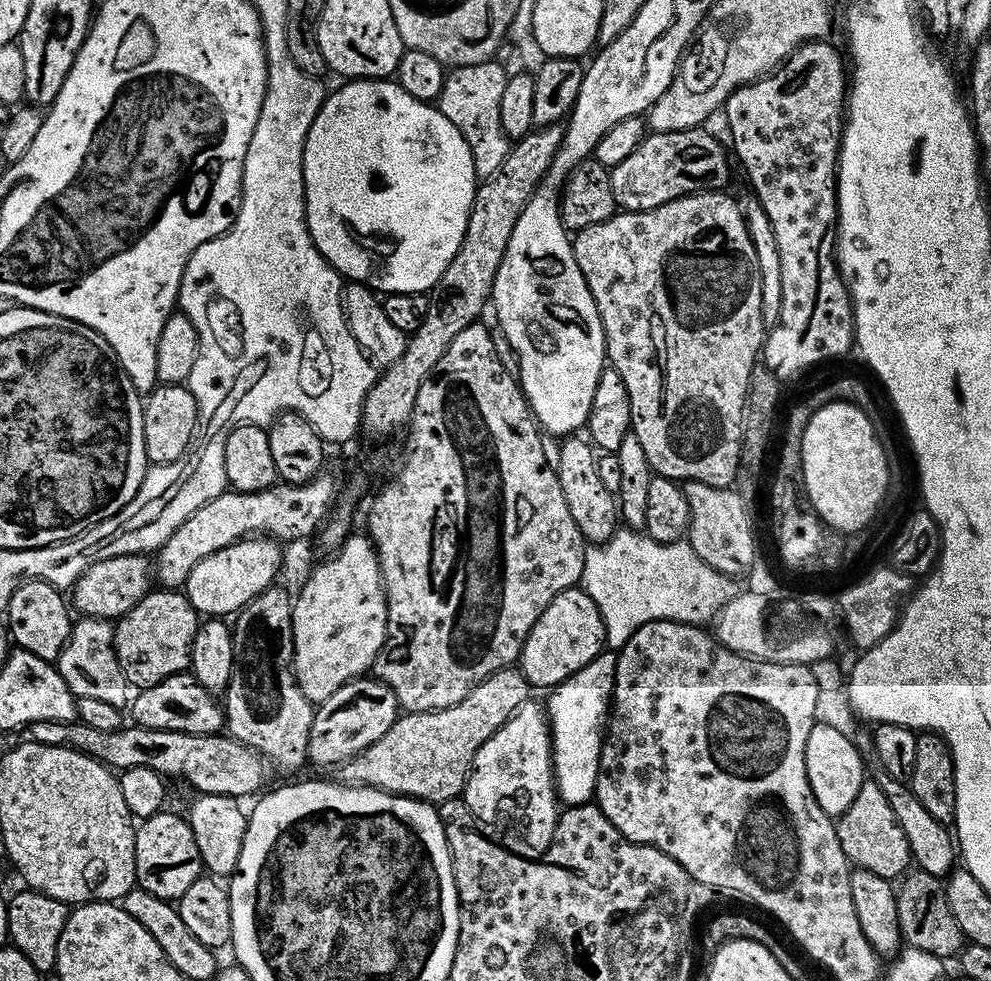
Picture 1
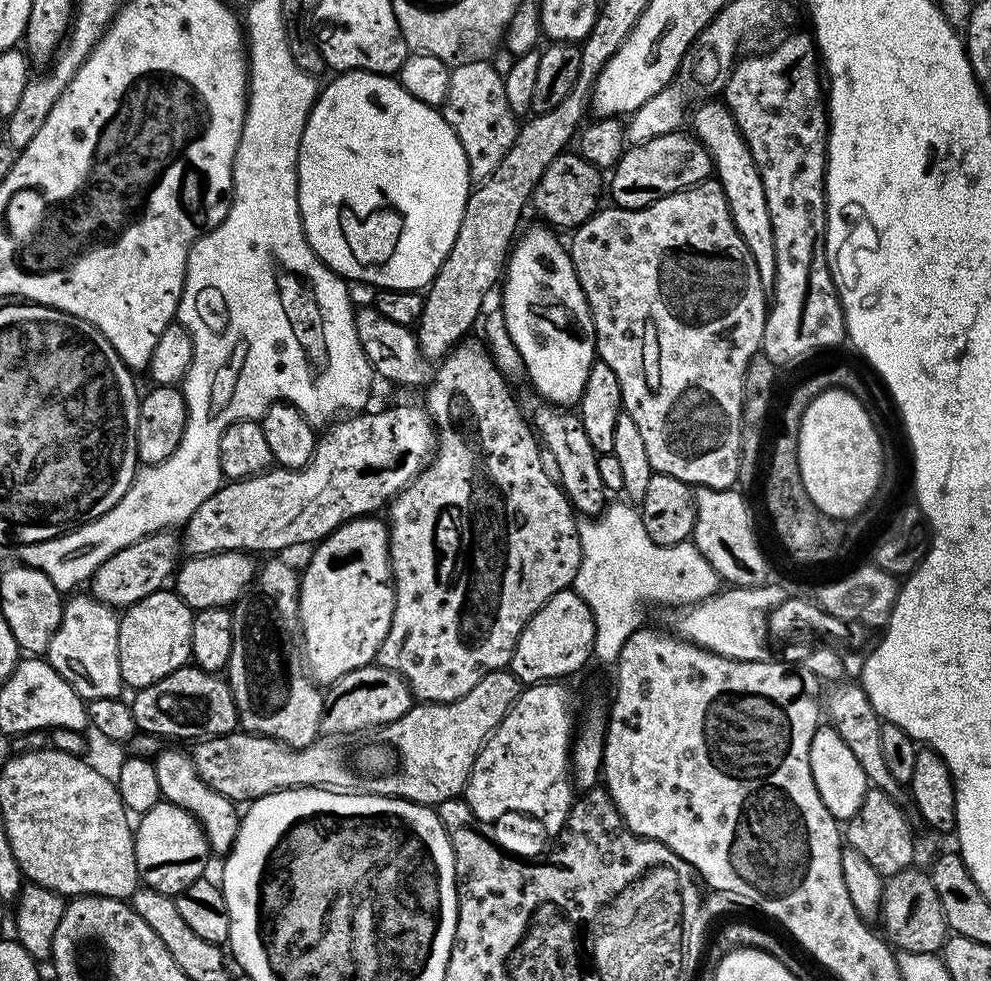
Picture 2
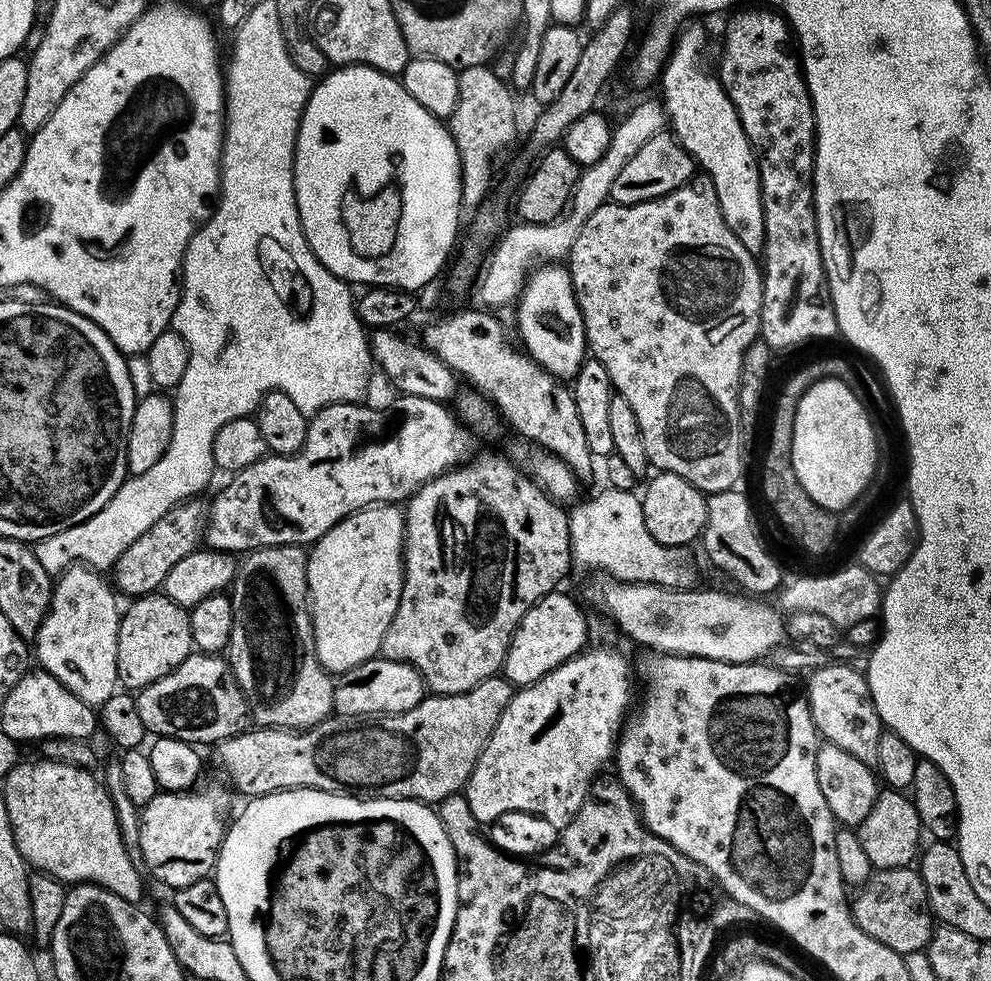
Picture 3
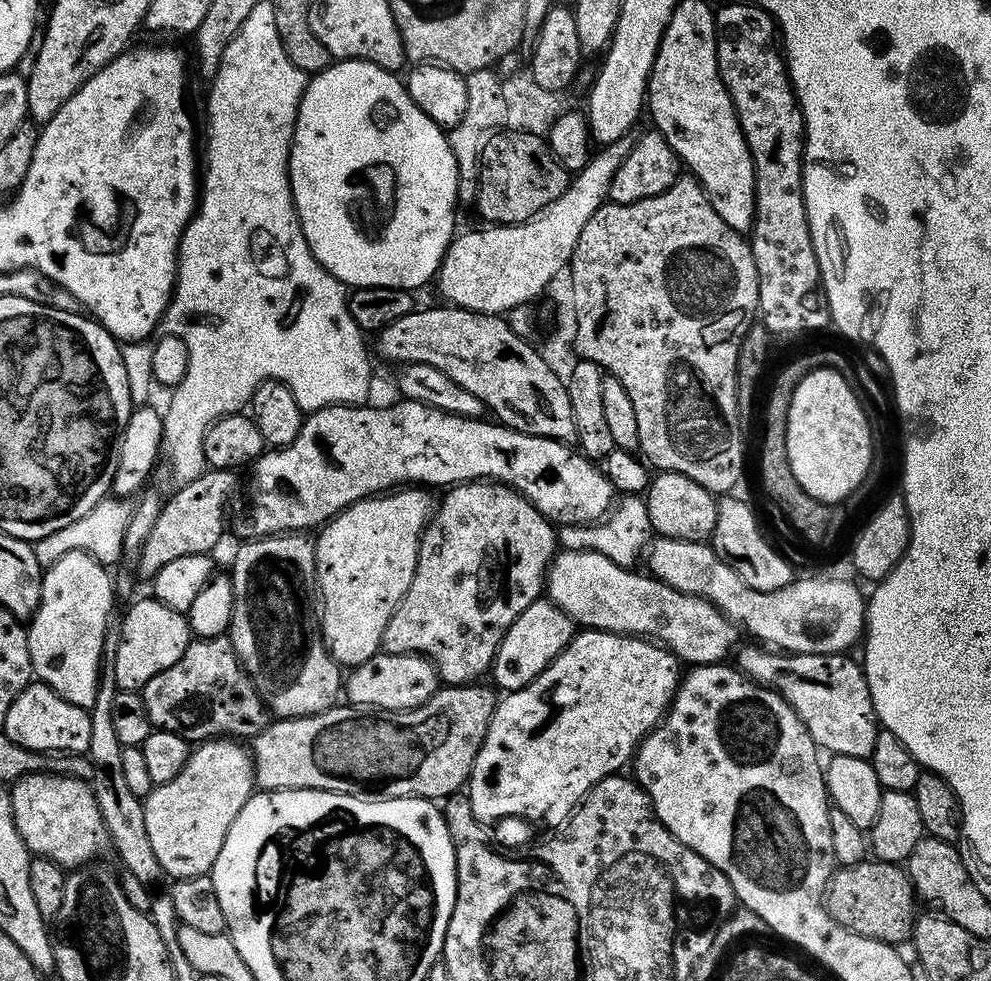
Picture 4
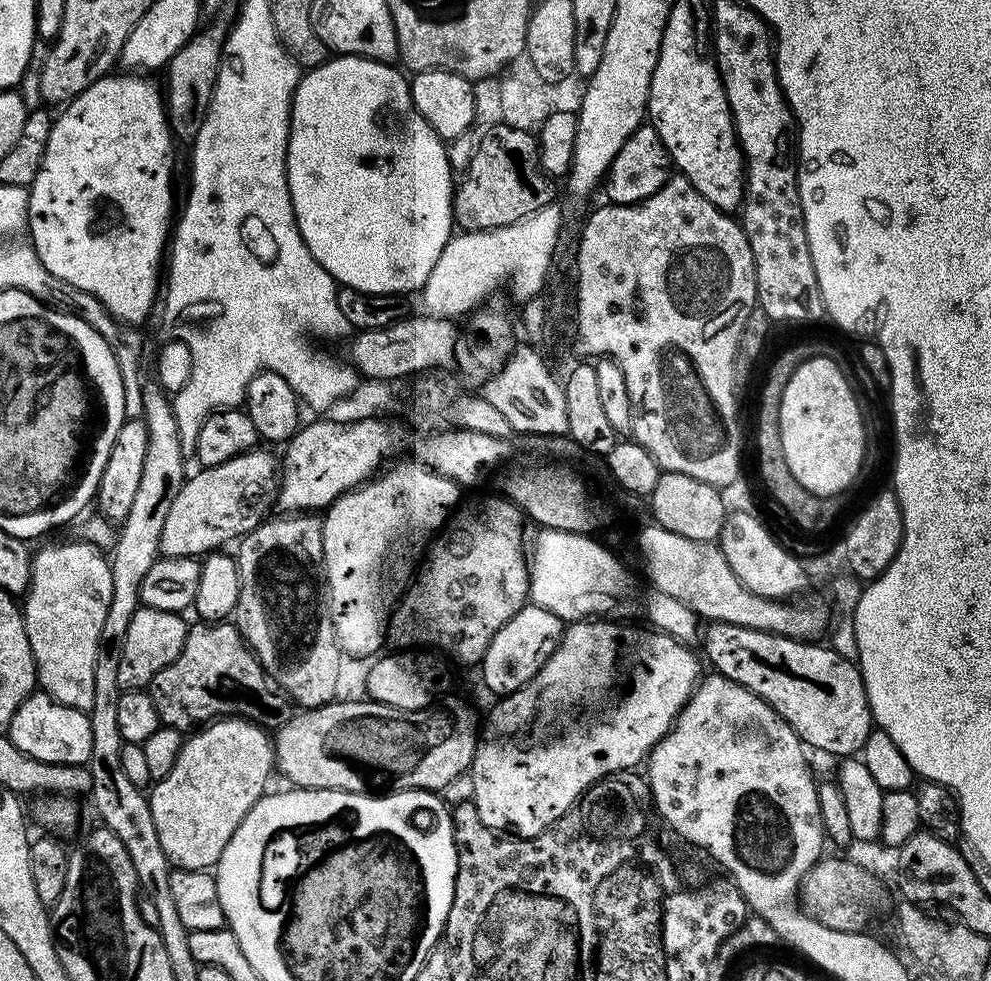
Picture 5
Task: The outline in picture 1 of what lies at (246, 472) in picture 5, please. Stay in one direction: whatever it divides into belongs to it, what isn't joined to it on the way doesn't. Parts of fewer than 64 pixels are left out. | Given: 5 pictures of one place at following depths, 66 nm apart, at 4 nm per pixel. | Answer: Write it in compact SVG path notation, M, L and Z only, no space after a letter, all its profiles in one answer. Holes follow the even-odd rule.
M138 552L118 554L114 558L94 562L94 566L86 569L76 580L70 600L81 617L112 622L127 614L140 599L147 596L153 584L154 568L147 555Z

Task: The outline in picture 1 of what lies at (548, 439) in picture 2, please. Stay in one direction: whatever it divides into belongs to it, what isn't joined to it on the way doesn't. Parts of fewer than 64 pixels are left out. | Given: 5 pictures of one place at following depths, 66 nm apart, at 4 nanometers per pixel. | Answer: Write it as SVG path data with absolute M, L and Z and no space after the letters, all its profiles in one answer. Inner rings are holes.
M580 434L569 435L561 444L564 445L560 448L560 464L558 460L555 469L562 486L562 495L566 497L566 507L570 510L570 518L574 518L578 530L589 545L605 544L618 527L618 500L613 492L606 490L598 474L597 449Z

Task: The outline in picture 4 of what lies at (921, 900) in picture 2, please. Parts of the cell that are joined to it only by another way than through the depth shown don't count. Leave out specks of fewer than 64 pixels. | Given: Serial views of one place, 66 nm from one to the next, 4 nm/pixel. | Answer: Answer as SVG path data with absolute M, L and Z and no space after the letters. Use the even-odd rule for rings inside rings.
M875 858L867 862L850 864L837 867L832 873L828 882L826 893L826 907L828 913L835 918L843 928L849 928L852 932L862 934L871 940L881 940L883 944L900 946L904 939L911 937L914 932L914 925L918 915L918 897L915 888L912 886L912 879L907 871L898 864L886 864Z

